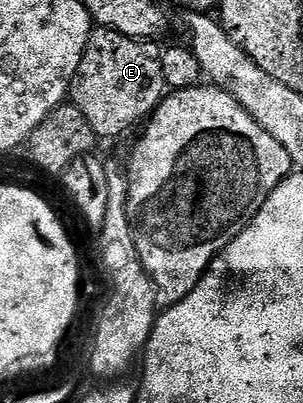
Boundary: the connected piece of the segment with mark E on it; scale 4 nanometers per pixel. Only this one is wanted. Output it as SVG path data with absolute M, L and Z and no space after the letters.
M96 27L91 33L89 42L83 51L81 66L71 80L70 99L85 114L89 126L95 131L96 137L119 136L130 130L134 124L142 125L147 117L155 111L165 95L167 83L165 74L161 70L160 45L155 42L134 40L122 36L120 32L110 32L108 28Z

